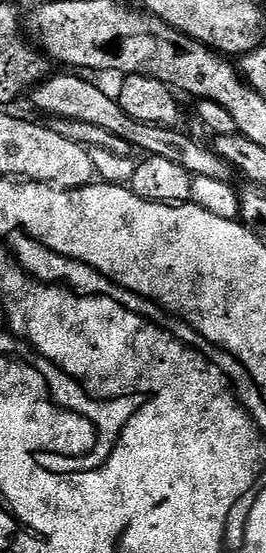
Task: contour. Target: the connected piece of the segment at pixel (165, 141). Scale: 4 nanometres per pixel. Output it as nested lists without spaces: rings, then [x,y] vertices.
[[[76,72],[53,73],[31,91],[30,99],[41,110],[52,118],[69,118],[82,120],[86,124],[98,124],[98,128],[106,128],[106,132],[114,132],[114,136],[122,136],[126,144],[130,144],[141,155],[162,156],[162,160],[171,160],[174,164],[182,164],[186,172],[197,178],[209,178],[215,182],[232,182],[234,170],[224,157],[218,155],[211,145],[203,146],[196,138],[183,134],[180,128],[146,124],[142,120],[134,120],[115,97],[112,98],[100,86],[87,82],[87,77]]]

